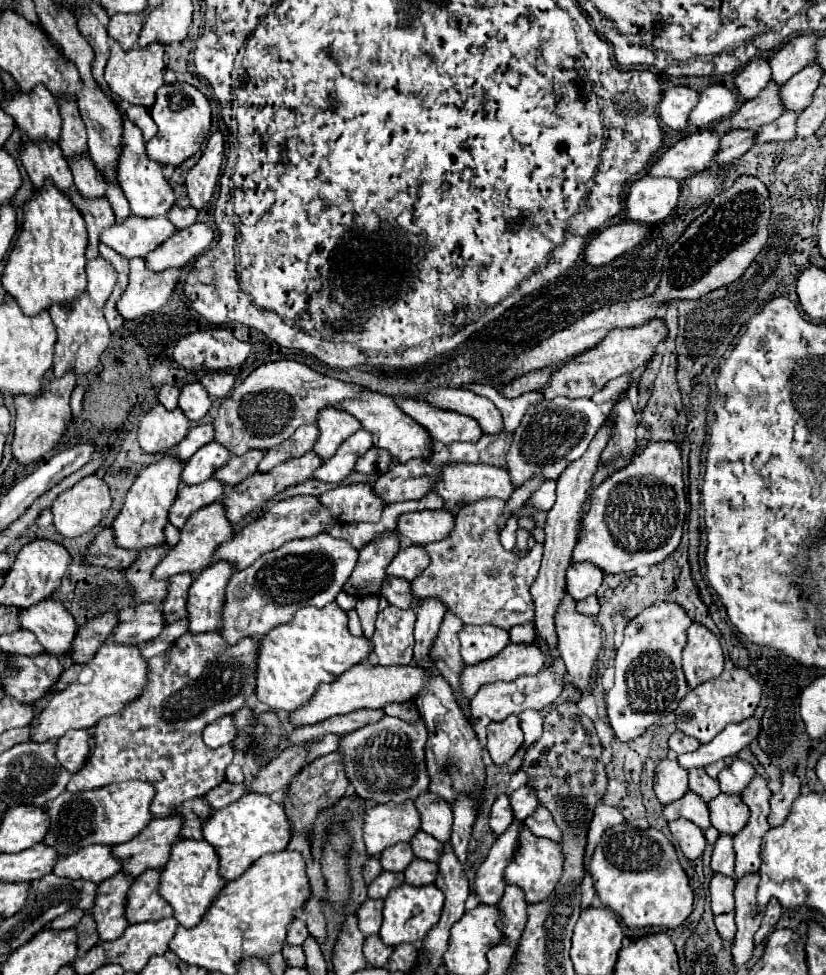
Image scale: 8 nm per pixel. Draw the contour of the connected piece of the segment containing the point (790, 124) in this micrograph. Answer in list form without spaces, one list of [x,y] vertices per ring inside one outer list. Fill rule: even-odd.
[[[785,112],[775,122],[757,128],[757,142],[771,142],[771,140],[793,140],[795,138],[795,122],[799,114]]]

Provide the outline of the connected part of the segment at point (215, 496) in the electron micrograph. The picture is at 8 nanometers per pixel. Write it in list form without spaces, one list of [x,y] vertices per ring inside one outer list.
[[[209,478],[207,482],[201,482],[201,484],[195,484],[195,486],[187,486],[187,484],[181,486],[181,490],[177,494],[177,500],[171,506],[169,522],[175,528],[185,526],[187,518],[195,510],[221,500],[223,490],[225,490],[225,486],[223,486],[223,482],[217,482],[217,478]]]

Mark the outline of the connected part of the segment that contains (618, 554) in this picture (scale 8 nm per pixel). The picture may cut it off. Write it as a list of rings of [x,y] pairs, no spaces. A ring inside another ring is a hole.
[[[649,442],[641,454],[633,458],[633,462],[607,480],[603,480],[591,492],[591,504],[583,518],[583,528],[577,538],[573,550],[573,562],[593,562],[605,574],[633,572],[639,566],[653,566],[663,562],[681,542],[687,500],[685,500],[685,484],[683,484],[683,464],[677,444],[673,442]]]

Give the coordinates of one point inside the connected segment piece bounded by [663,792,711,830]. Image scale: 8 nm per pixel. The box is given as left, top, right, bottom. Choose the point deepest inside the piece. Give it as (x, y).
(691, 807)

